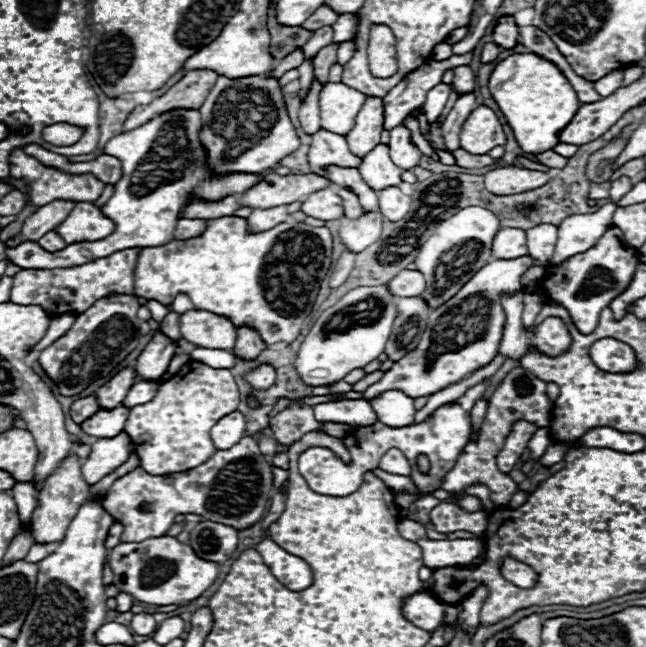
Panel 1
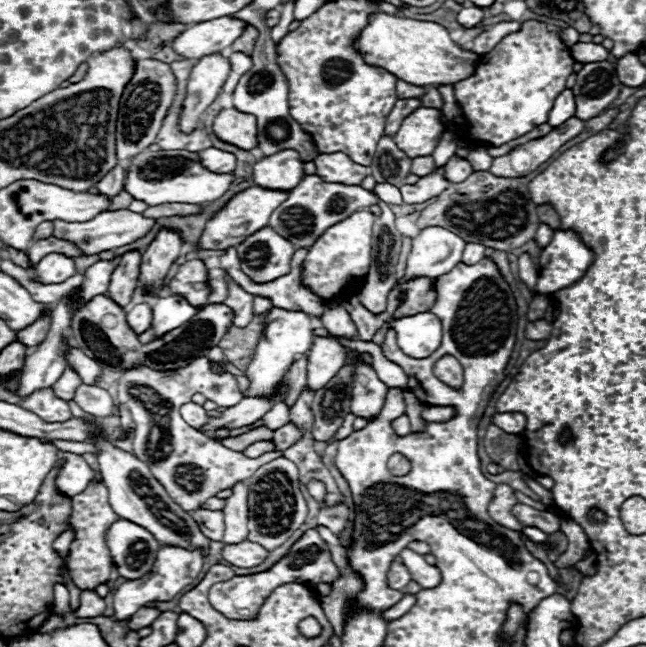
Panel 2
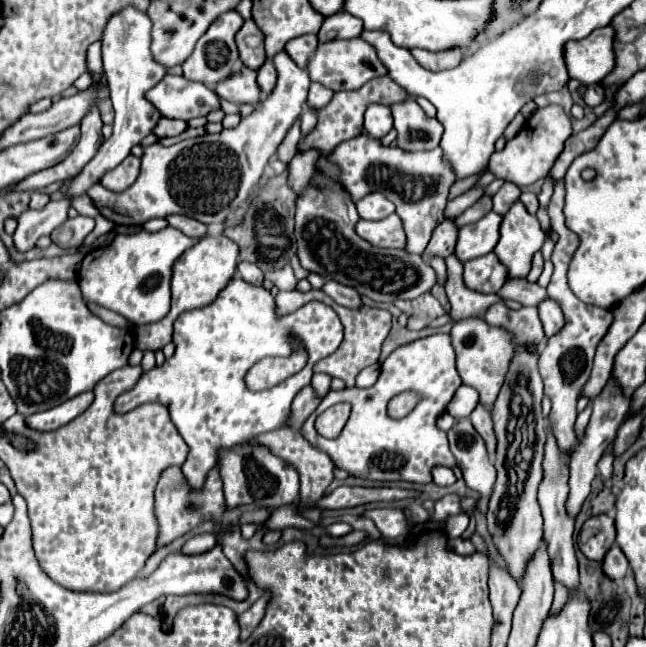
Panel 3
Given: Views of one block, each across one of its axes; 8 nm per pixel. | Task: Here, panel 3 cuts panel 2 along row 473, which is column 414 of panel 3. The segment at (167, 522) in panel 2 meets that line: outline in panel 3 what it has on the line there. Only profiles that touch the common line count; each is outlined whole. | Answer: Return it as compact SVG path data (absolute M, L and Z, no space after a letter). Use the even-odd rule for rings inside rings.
M414 98L390 106L394 128L398 132L396 146L402 150L432 150L438 146L442 126L436 118L428 118Z

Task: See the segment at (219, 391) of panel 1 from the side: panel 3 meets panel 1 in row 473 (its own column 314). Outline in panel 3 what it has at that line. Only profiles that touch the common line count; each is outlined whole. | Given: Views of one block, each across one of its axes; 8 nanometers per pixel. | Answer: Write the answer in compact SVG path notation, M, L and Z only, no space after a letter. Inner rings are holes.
M312 148L312 150L298 152L290 160L290 164L288 164L288 186L294 190L296 196L300 196L308 188L308 184L312 182L320 158L322 158L322 152Z

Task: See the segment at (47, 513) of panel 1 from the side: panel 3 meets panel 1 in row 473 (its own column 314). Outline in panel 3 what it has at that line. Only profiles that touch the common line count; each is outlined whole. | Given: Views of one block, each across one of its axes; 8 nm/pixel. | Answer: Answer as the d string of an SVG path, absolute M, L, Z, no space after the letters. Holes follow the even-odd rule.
M352 38L352 40L332 40L326 44L320 44L308 62L308 74L310 74L310 80L320 82L326 88L338 92L338 90L356 90L372 78L386 76L388 70L384 64L380 64L376 50L368 42L364 42L362 38Z

